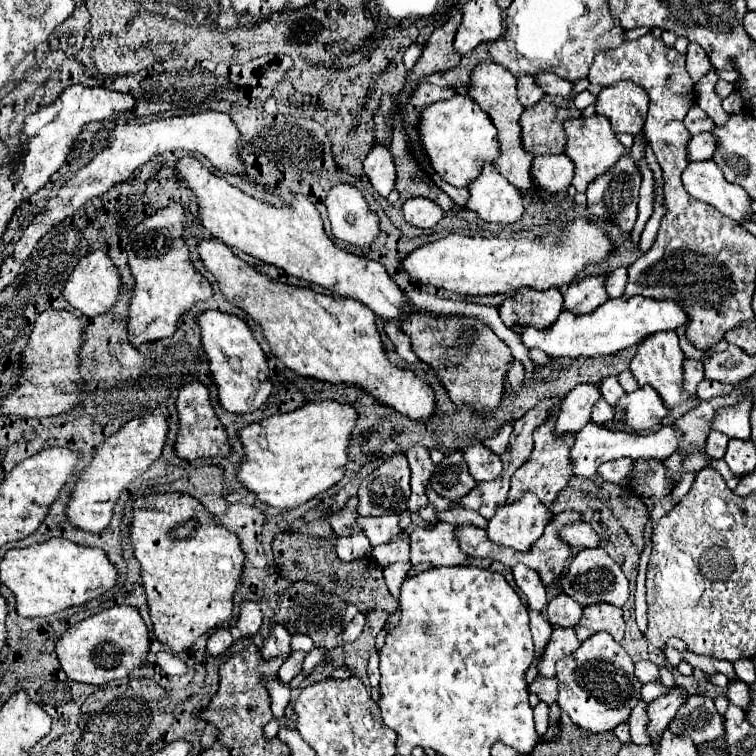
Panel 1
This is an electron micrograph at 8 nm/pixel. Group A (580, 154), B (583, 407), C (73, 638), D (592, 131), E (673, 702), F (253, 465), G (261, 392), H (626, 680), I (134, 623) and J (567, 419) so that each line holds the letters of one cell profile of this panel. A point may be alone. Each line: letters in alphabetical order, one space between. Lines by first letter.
A D
B J
C I
E
F
G
H

